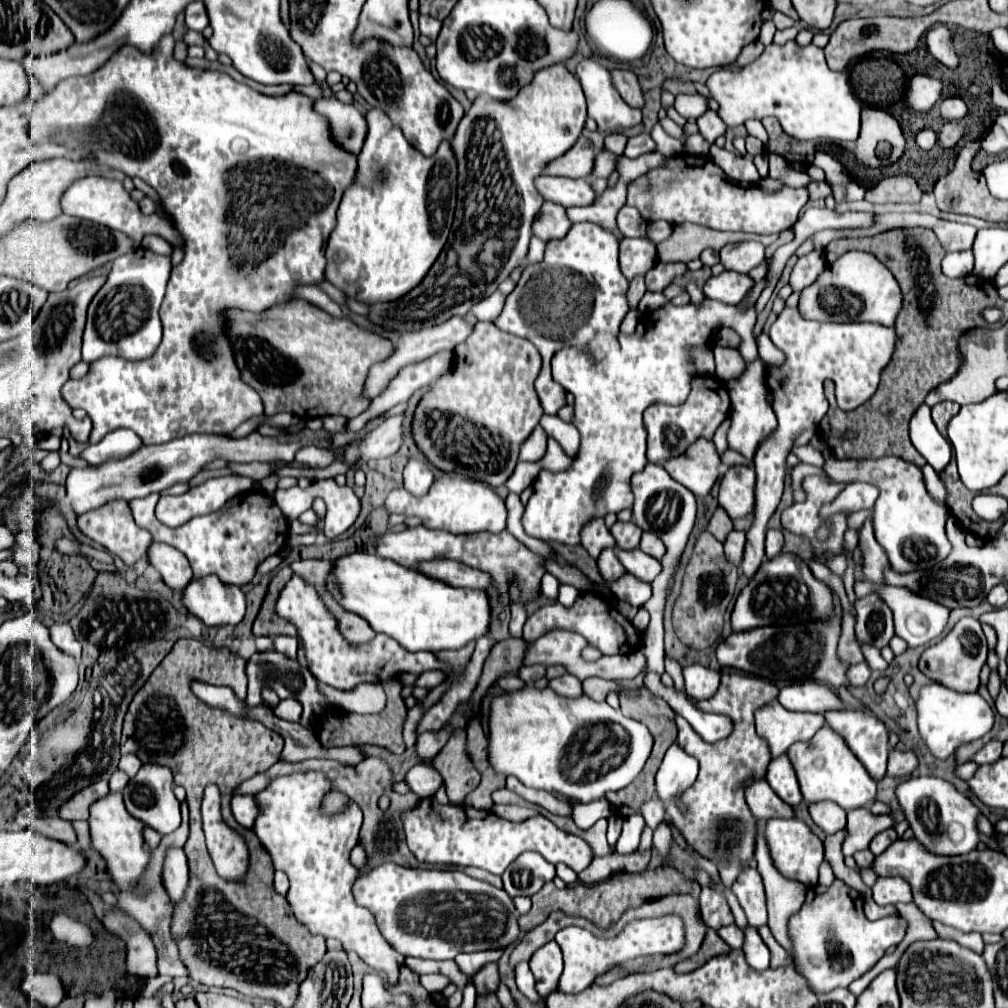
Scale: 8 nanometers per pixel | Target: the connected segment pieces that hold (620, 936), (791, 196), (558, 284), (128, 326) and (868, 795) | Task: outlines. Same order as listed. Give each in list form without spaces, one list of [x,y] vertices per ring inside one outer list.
[[[662,916],[662,918],[650,918],[650,920],[632,920],[614,938],[598,938],[584,928],[568,926],[556,934],[556,942],[564,952],[564,962],[568,962],[560,978],[558,990],[564,994],[580,994],[588,986],[592,986],[598,976],[634,958],[680,952],[686,944],[686,938],[684,938],[684,922],[680,916]]]
[[[704,156],[670,158],[666,168],[650,170],[648,174],[640,176],[636,182],[628,186],[628,206],[638,208],[642,218],[646,220],[666,220],[670,224],[694,222],[694,224],[702,224],[702,226],[722,230],[722,232],[747,232],[761,235],[780,233],[790,229],[796,223],[800,210],[808,199],[805,187],[796,189],[785,186],[776,192],[766,192],[754,184],[732,182],[710,158],[704,158]]]
[[[574,224],[572,230],[560,242],[548,242],[546,256],[540,264],[528,264],[524,268],[524,274],[516,284],[514,292],[508,294],[502,314],[494,320],[494,324],[502,332],[530,340],[538,348],[542,356],[542,372],[536,380],[536,394],[544,414],[556,414],[564,406],[564,388],[558,382],[554,382],[550,374],[550,360],[556,354],[556,350],[562,350],[564,346],[592,346],[596,358],[604,358],[612,350],[616,350],[616,334],[620,322],[630,310],[626,298],[628,280],[624,280],[618,266],[618,244],[618,236],[598,224]]]
[[[138,248],[132,254],[120,256],[108,274],[106,284],[96,292],[88,306],[88,322],[84,330],[84,344],[82,344],[82,360],[84,362],[94,362],[96,358],[102,356],[120,356],[124,360],[144,360],[154,354],[162,340],[162,324],[158,318],[158,308],[162,304],[166,284],[170,280],[170,256],[160,256],[150,250]]]
[[[824,726],[824,730],[818,730],[812,742],[798,742],[792,746],[792,750],[788,750],[788,756],[798,774],[802,796],[808,804],[830,800],[844,810],[854,810],[864,808],[876,800],[876,780],[870,778],[852,750],[848,750],[842,736],[832,732],[828,726]]]

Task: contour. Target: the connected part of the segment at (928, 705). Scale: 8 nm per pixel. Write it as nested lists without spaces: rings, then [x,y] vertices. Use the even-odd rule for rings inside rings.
[[[930,682],[920,690],[920,696],[916,700],[916,712],[918,712],[918,730],[928,746],[930,754],[938,760],[948,760],[962,744],[970,744],[982,736],[986,736],[994,728],[994,710],[990,704],[978,694],[962,694],[948,690],[946,686],[940,686],[938,682]]]

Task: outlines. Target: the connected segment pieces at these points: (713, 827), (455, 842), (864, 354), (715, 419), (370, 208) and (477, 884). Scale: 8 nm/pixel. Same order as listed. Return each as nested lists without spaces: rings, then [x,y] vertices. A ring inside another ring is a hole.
[[[724,674],[718,692],[710,700],[696,702],[702,710],[728,714],[734,722],[732,738],[714,744],[704,742],[684,718],[676,716],[678,724],[676,742],[684,752],[688,752],[700,762],[700,774],[694,786],[688,788],[688,794],[684,794],[684,802],[688,802],[688,814],[680,814],[680,810],[676,810],[676,804],[670,802],[666,808],[666,816],[672,818],[676,828],[680,828],[686,842],[700,856],[712,860],[714,864],[716,858],[724,858],[724,854],[736,854],[736,858],[740,858],[740,862],[748,866],[748,860],[754,856],[756,818],[748,810],[748,804],[744,800],[744,788],[750,780],[764,778],[766,768],[772,760],[768,744],[756,734],[754,712],[776,698],[778,698],[778,688],[772,682],[742,674]]]
[[[432,796],[424,798],[412,810],[402,812],[402,824],[410,852],[418,858],[418,862],[426,864],[478,866],[502,876],[504,870],[528,850],[542,854],[550,864],[564,862],[576,874],[588,868],[594,860],[594,850],[586,840],[560,830],[544,816],[534,816],[514,824],[491,811],[477,810],[471,806],[440,806]]]
[[[784,308],[782,314],[776,318],[776,322],[770,326],[770,340],[778,350],[784,352],[786,360],[778,364],[768,364],[766,366],[766,386],[772,394],[772,408],[778,418],[778,428],[762,440],[762,444],[756,450],[754,462],[756,462],[756,510],[754,510],[754,524],[748,530],[746,538],[746,552],[744,560],[740,564],[740,572],[750,580],[762,562],[766,560],[764,556],[764,534],[766,534],[766,524],[770,516],[774,514],[776,506],[780,504],[782,490],[784,490],[784,478],[786,478],[786,458],[796,446],[796,438],[806,432],[806,430],[816,430],[822,418],[826,416],[829,405],[824,395],[824,380],[832,380],[836,384],[836,400],[842,410],[854,410],[856,406],[864,404],[872,394],[876,392],[880,384],[880,374],[892,360],[892,352],[896,348],[896,334],[892,328],[880,326],[880,324],[864,324],[864,322],[848,322],[848,324],[836,324],[836,322],[810,322],[804,320],[798,308]]]
[[[696,376],[692,380],[692,392],[688,400],[680,406],[652,404],[644,412],[644,424],[648,430],[648,460],[654,464],[664,464],[672,458],[686,454],[686,450],[698,440],[712,440],[718,426],[728,418],[730,396],[720,378],[714,376]]]
[[[372,108],[366,114],[368,138],[358,156],[358,170],[354,184],[344,192],[338,208],[338,224],[328,242],[328,270],[326,278],[342,288],[348,296],[372,304],[378,300],[396,300],[418,286],[430,266],[442,252],[456,208],[458,190],[458,160],[450,140],[442,142],[432,158],[422,156],[408,144],[402,130],[380,110]],[[384,166],[384,178],[376,178],[376,170]]]
[[[384,862],[356,880],[354,898],[372,910],[382,936],[404,956],[454,960],[462,952],[506,950],[520,938],[520,914],[512,898],[460,870],[414,870]]]

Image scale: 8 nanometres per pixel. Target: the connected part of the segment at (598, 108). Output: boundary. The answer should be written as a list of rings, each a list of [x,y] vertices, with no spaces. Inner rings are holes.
[[[592,56],[584,58],[576,68],[576,78],[582,84],[588,116],[596,120],[598,130],[616,132],[640,124],[640,110],[628,108],[610,80],[610,72]]]

